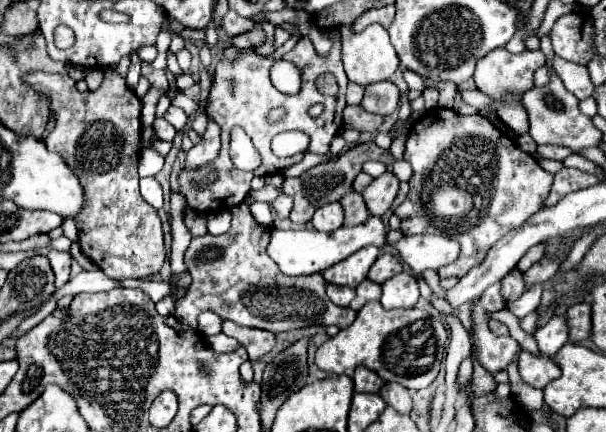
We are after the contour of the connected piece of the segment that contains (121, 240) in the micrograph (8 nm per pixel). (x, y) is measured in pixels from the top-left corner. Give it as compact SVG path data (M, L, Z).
M33 72L27 76L27 82L33 88L43 90L51 100L51 108L57 124L53 132L45 138L47 148L63 156L65 164L79 178L85 192L85 206L73 218L79 232L81 252L113 280L129 280L129 278L139 280L157 274L165 262L161 220L157 216L157 210L153 210L153 206L149 206L141 198L139 174L137 174L137 164L141 154L141 108L143 108L141 100L135 96L135 92L127 86L125 78L119 74L105 74L103 84L95 92L91 90L79 92L75 88L73 78L67 74Z

